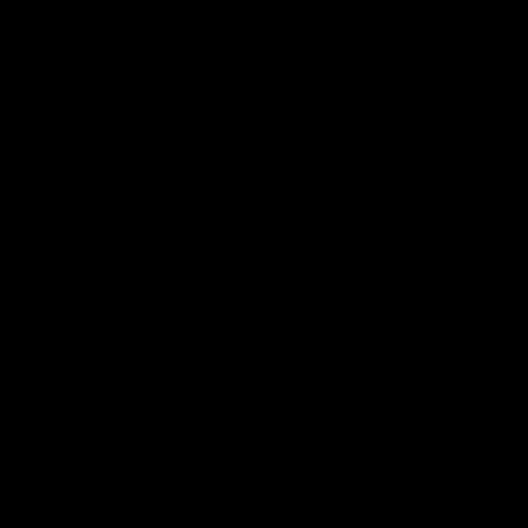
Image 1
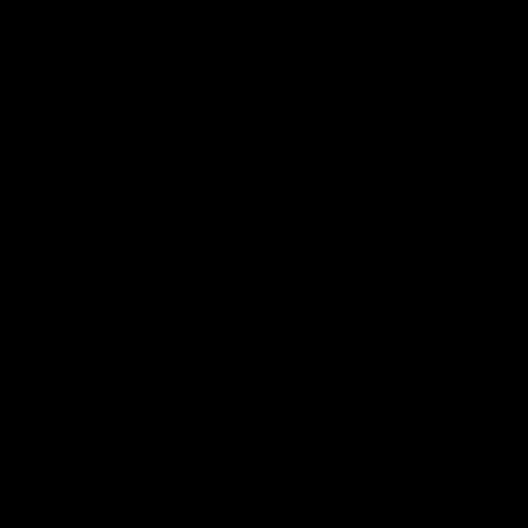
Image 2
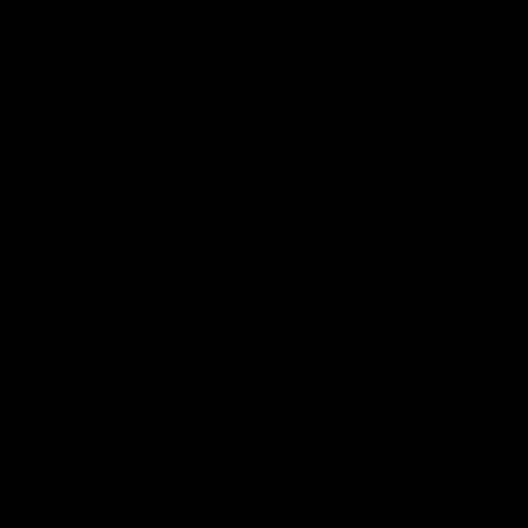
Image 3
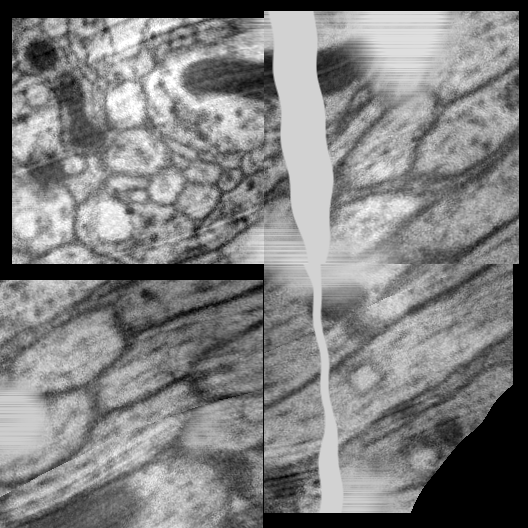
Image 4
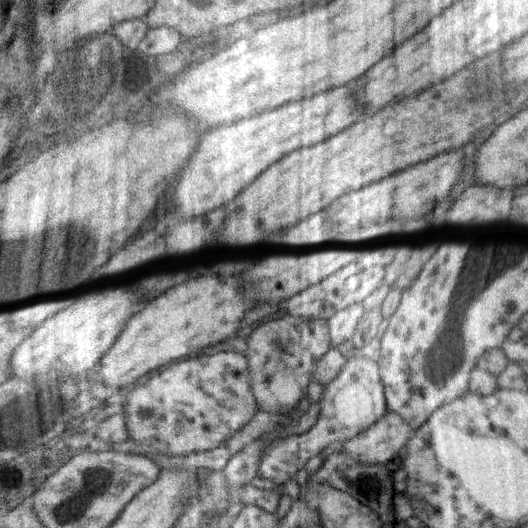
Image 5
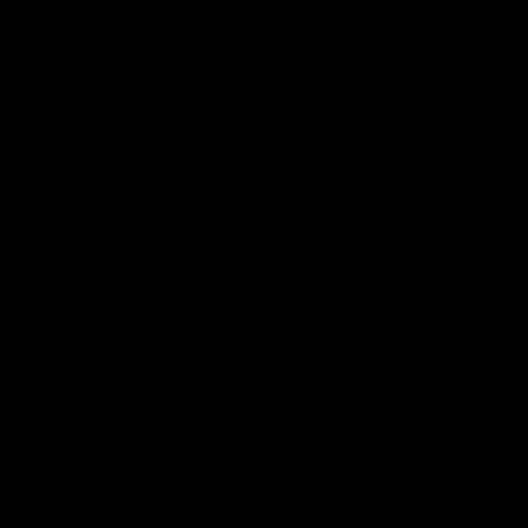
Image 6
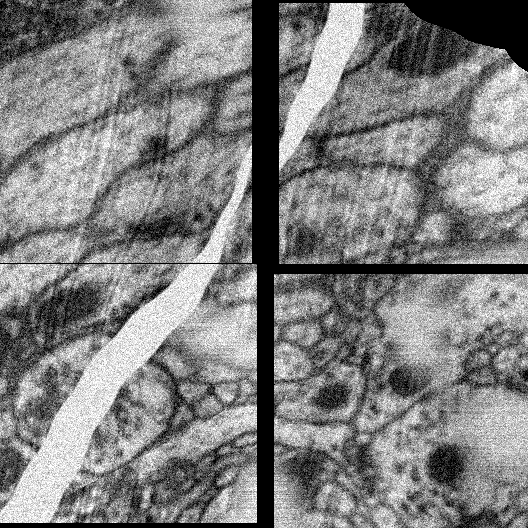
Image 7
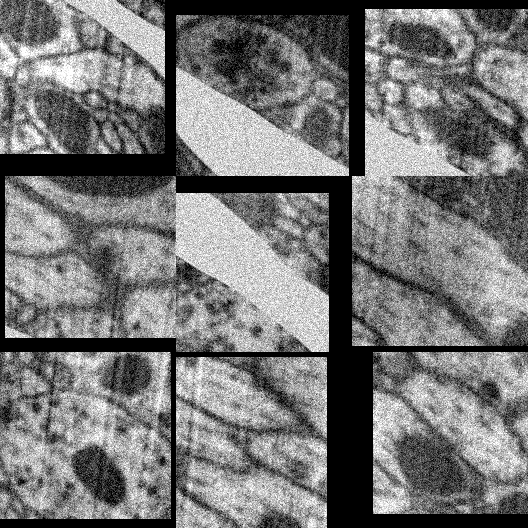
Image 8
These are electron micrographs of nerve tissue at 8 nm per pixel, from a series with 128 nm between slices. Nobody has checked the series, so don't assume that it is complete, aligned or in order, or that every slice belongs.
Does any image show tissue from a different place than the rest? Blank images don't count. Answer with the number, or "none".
none

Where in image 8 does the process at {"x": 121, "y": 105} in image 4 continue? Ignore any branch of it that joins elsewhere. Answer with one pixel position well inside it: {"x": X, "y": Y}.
{"x": 129, "y": 83}

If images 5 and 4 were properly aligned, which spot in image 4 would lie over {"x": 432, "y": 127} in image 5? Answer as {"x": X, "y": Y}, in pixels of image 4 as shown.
{"x": 464, "y": 218}

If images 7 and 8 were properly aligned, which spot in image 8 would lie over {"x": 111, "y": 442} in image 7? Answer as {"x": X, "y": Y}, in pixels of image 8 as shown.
{"x": 243, "y": 86}

